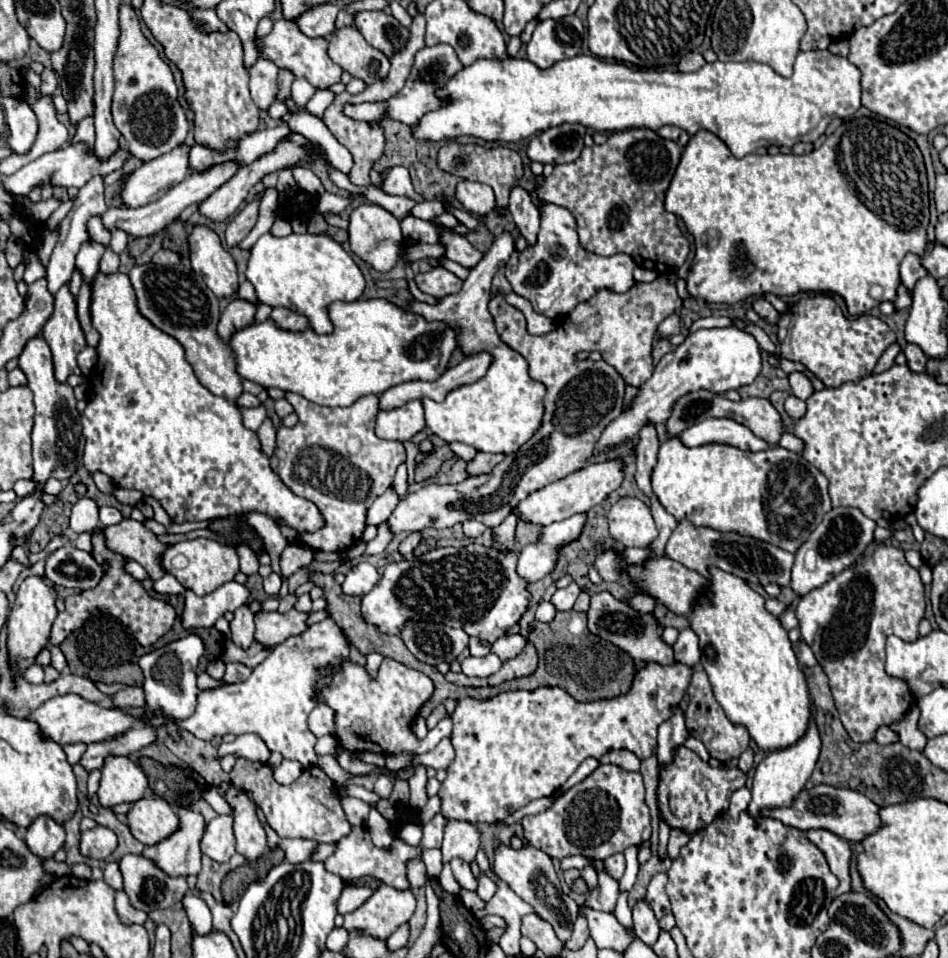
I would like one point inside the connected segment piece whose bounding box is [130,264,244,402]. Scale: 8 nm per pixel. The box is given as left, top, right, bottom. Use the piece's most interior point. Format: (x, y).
(173, 299)

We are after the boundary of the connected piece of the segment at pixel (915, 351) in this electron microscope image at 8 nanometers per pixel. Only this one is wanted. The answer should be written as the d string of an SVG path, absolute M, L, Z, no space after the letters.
M908 344L906 346L906 350L904 350L904 354L906 354L906 366L912 370L912 372L924 372L924 368L926 368L926 356L924 356L924 352L916 346L916 344Z

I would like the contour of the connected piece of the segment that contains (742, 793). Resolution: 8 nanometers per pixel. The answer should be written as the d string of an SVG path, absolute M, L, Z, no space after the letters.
M744 786L744 788L740 788L740 790L736 790L734 794L732 794L732 800L730 800L730 814L740 814L740 812L744 812L746 808L748 808L748 802L750 802L750 790Z

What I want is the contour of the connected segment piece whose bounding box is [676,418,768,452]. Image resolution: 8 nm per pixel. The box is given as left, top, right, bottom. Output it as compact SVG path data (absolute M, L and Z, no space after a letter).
M708 418L704 422L686 428L676 438L688 448L696 448L704 444L728 444L752 452L768 448L764 440L758 440L758 436L754 436L746 426L730 418Z

